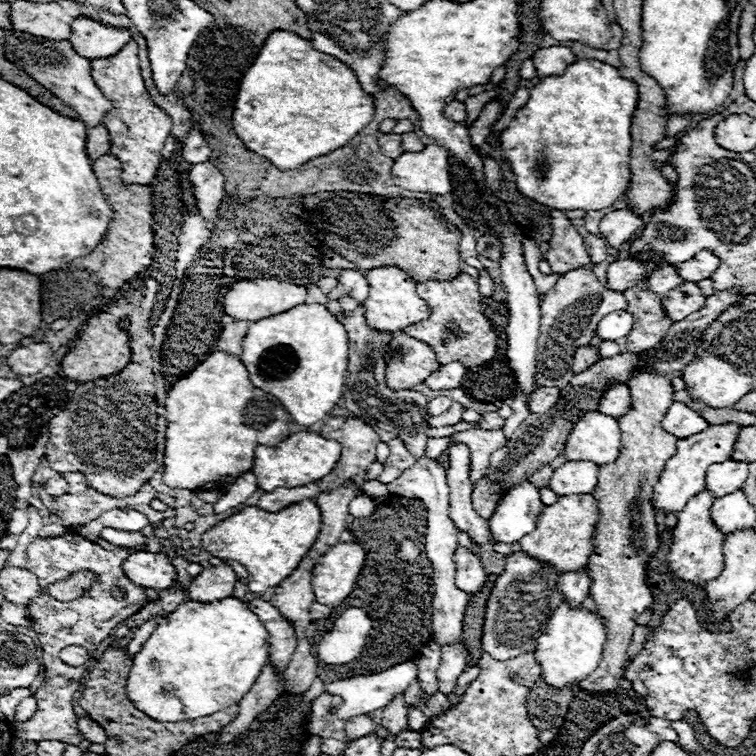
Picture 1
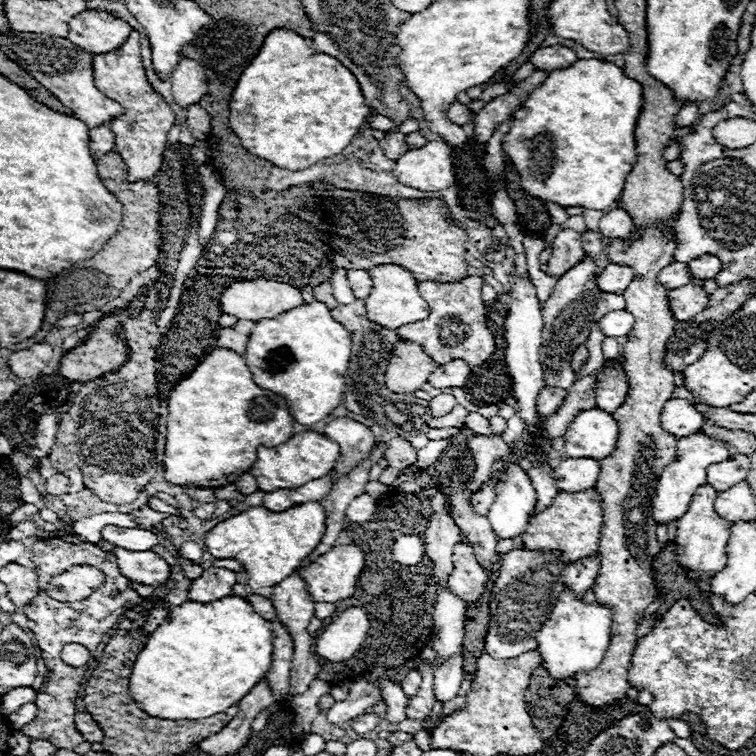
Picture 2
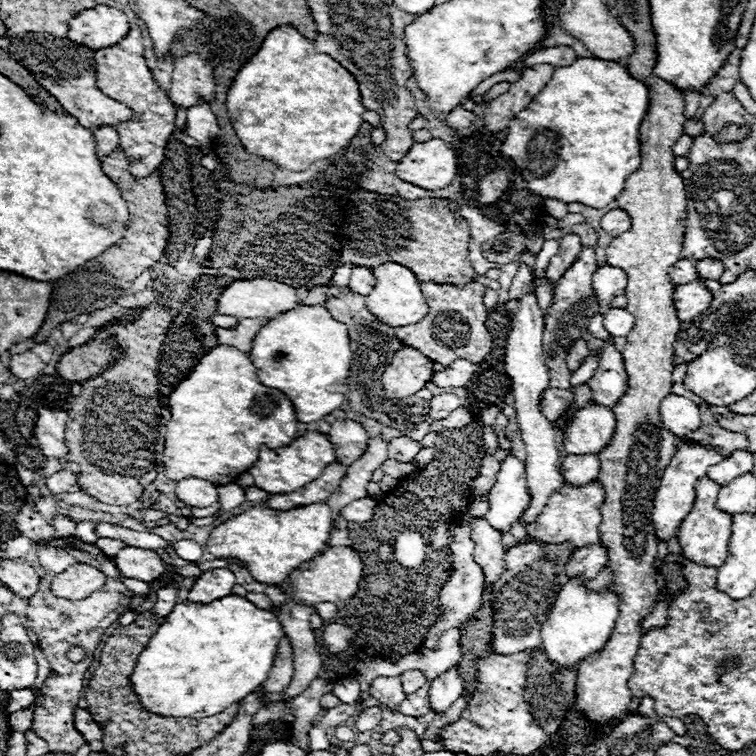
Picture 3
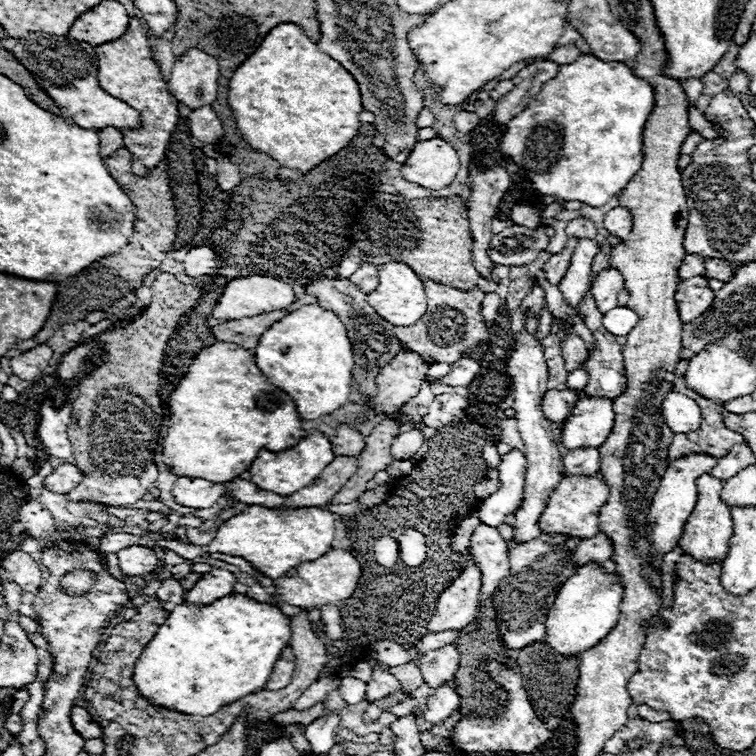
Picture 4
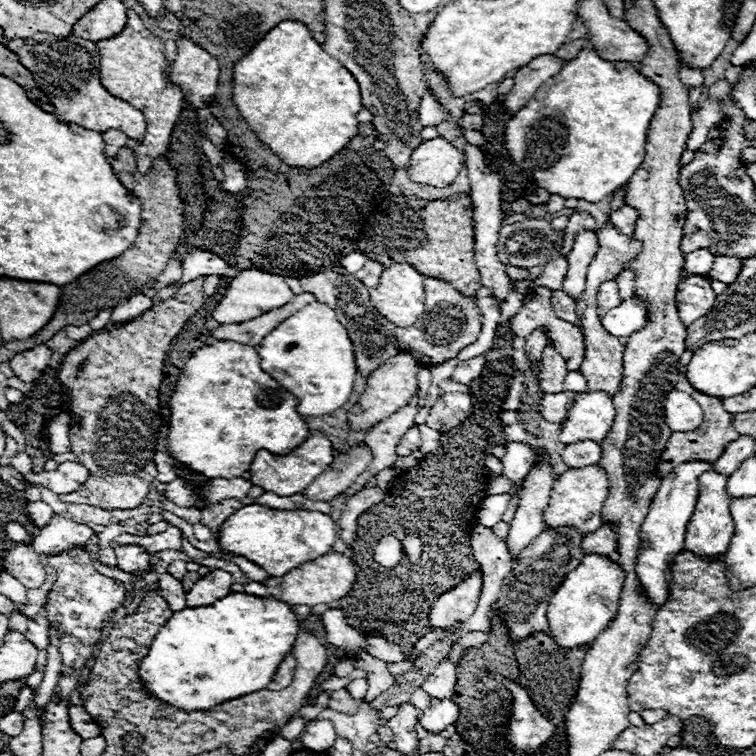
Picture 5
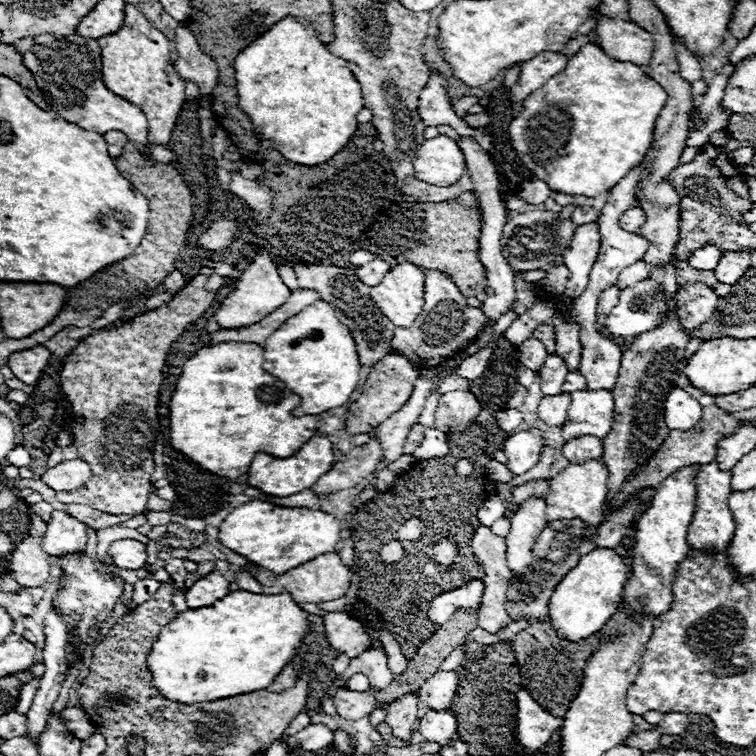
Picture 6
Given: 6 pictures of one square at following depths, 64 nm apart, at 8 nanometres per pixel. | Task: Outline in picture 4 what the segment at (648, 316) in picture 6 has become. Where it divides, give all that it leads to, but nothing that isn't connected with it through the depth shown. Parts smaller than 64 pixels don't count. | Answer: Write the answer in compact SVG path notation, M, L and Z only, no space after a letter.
M616 306L604 314L602 324L614 336L628 336L630 330L638 324L638 314L626 306Z

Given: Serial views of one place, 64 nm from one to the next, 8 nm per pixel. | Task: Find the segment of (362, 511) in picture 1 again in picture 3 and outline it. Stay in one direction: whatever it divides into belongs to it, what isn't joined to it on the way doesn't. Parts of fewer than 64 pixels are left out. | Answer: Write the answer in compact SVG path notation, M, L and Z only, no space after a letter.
M362 498L362 500L356 500L356 502L350 502L344 510L342 510L342 516L344 520L348 522L368 522L372 520L372 514L374 514L374 508L376 508L376 502L372 498Z

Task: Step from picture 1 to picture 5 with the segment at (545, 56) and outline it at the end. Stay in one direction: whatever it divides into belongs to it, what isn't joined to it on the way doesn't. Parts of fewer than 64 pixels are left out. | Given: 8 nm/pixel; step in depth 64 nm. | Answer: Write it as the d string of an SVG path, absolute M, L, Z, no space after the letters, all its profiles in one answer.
M572 40L572 42L564 44L558 52L554 52L554 56L558 56L564 62L568 62L568 60L574 60L580 50L582 50L582 40Z

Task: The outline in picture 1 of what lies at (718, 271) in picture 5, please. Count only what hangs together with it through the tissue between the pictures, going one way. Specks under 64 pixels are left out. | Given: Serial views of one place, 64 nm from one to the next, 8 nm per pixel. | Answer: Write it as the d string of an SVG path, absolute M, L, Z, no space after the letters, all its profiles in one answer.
M702 250L692 260L676 264L676 270L678 270L678 274L682 274L684 280L700 282L700 280L710 278L712 272L718 268L718 264L720 264L720 260L710 250Z

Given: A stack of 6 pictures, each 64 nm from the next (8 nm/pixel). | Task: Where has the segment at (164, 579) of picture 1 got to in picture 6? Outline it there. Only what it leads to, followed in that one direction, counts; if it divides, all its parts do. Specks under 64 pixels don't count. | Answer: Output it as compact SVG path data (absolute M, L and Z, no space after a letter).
M116 540L110 546L110 554L114 558L114 564L124 570L138 570L146 564L146 546L138 540Z

